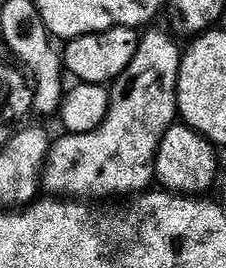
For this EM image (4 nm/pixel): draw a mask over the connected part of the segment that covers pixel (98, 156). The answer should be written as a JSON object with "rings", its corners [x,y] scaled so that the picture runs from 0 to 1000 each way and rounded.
{"rings":[[[642,116],[619,138],[619,183],[602,190],[593,231],[566,250],[558,299],[571,299],[584,317],[566,328],[566,347],[549,362],[527,362],[522,381],[500,384],[496,403],[478,418],[478,433],[451,455],[451,470],[434,485],[416,485],[398,500],[314,500],[279,504],[274,530],[252,534],[235,567],[217,578],[208,612],[186,646],[186,701],[217,735],[230,739],[314,739],[358,754],[460,754],[473,731],[549,731],[544,739],[584,739],[606,724],[633,724],[677,698],[690,672],[690,590],[708,571],[708,545],[726,526],[726,507],[739,504],[743,481],[788,448],[788,407],[779,396],[779,325],[788,321],[788,291],[796,287],[796,231],[805,220],[805,179],[779,168],[779,149],[743,119],[655,119]]]}

